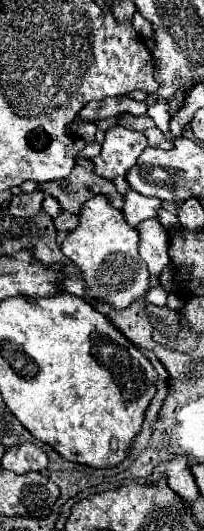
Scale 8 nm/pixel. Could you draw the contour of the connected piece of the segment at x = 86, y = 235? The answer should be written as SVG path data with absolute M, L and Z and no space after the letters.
M98 194L82 206L80 224L62 242L62 252L84 274L84 282L92 298L108 302L114 308L126 308L148 290L148 268L138 254L138 230L132 228L124 212L114 208L106 196Z

